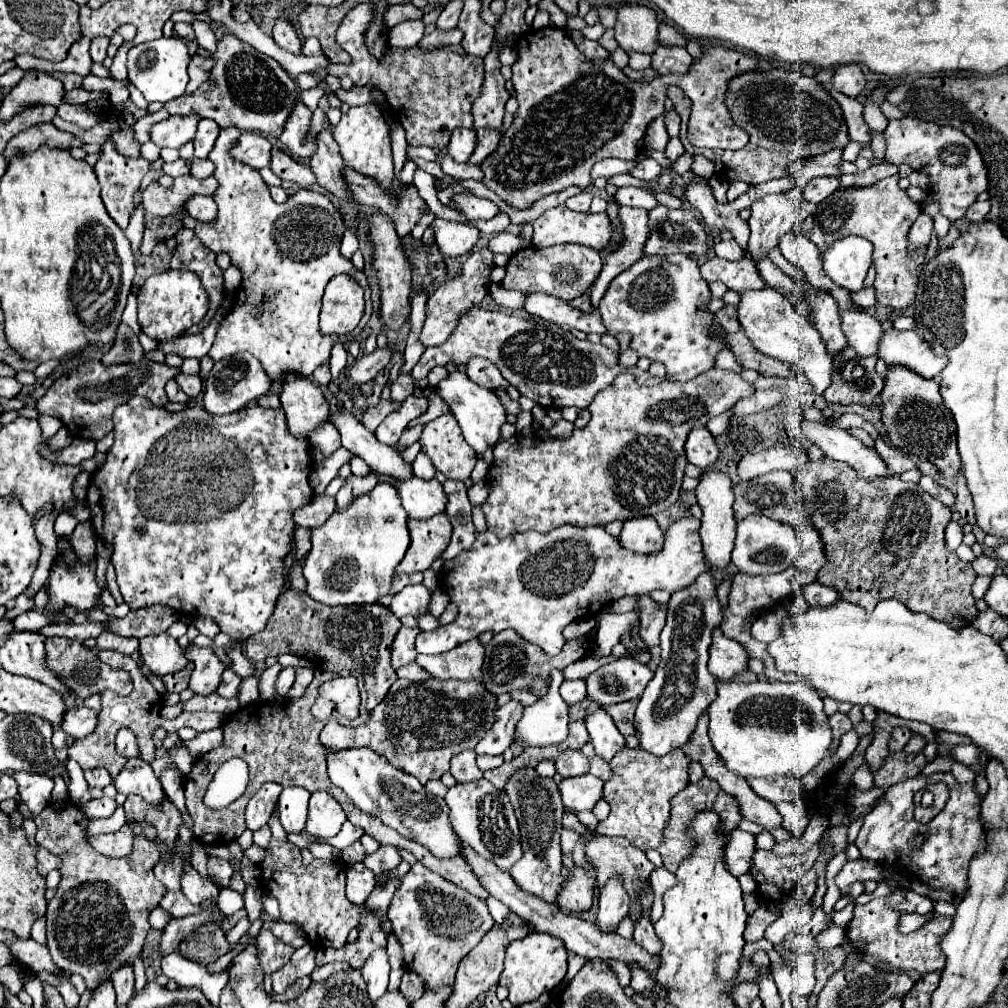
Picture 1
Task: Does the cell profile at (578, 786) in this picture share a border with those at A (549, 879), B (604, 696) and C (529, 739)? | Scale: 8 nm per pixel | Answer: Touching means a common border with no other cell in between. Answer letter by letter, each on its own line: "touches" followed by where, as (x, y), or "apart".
A: touches (560, 796)
B: apart
C: apart

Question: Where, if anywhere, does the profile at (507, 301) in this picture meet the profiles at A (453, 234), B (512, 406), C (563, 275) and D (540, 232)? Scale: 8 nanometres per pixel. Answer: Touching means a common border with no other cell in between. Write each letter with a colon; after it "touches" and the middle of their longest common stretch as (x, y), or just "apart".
A: apart
B: apart
C: touches (512, 289)
D: apart

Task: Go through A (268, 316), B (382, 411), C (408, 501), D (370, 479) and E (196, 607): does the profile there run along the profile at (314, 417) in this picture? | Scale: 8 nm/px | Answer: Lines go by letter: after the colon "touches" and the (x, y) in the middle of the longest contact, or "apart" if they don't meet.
A: touches (297, 375)
B: apart
C: apart
D: apart
E: touches (287, 426)

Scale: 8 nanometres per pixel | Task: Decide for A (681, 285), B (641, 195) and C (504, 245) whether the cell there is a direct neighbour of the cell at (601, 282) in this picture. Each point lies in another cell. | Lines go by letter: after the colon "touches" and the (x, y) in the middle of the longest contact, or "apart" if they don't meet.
A: touches (616, 277)
B: touches (635, 206)
C: apart

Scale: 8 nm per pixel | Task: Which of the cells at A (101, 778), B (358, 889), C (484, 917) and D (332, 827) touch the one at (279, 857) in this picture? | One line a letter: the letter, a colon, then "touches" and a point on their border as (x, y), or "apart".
A: apart
B: touches (347, 896)
C: touches (389, 904)
D: apart

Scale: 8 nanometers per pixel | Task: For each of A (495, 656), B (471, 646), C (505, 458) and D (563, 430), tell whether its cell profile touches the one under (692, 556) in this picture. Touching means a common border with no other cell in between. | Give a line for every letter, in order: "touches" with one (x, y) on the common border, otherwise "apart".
A: touches (531, 642)
B: touches (448, 649)
C: touches (543, 532)
D: apart

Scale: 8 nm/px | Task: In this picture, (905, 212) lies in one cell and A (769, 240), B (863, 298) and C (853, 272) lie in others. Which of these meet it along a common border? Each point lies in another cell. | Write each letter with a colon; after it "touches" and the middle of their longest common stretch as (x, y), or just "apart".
A: touches (799, 208)
B: touches (875, 294)
C: touches (853, 235)

